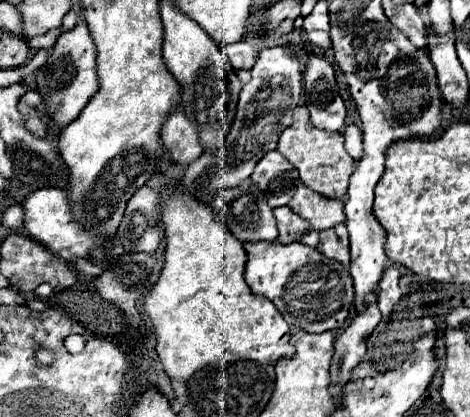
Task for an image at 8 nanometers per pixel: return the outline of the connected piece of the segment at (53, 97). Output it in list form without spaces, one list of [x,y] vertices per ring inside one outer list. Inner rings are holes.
[[[80,21],[72,31],[66,31],[58,37],[56,45],[52,47],[52,55],[48,57],[46,65],[36,75],[38,93],[46,101],[48,115],[54,119],[58,127],[66,127],[74,121],[86,103],[98,91],[98,71],[96,71],[96,45],[90,37],[86,21]]]

